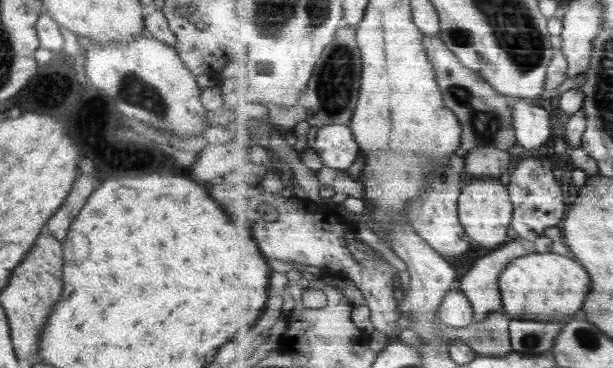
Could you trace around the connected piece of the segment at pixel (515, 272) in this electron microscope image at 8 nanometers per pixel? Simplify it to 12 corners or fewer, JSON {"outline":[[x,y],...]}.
{"outline":[[556,252],[522,256],[501,277],[518,320],[568,320],[592,290]]}

